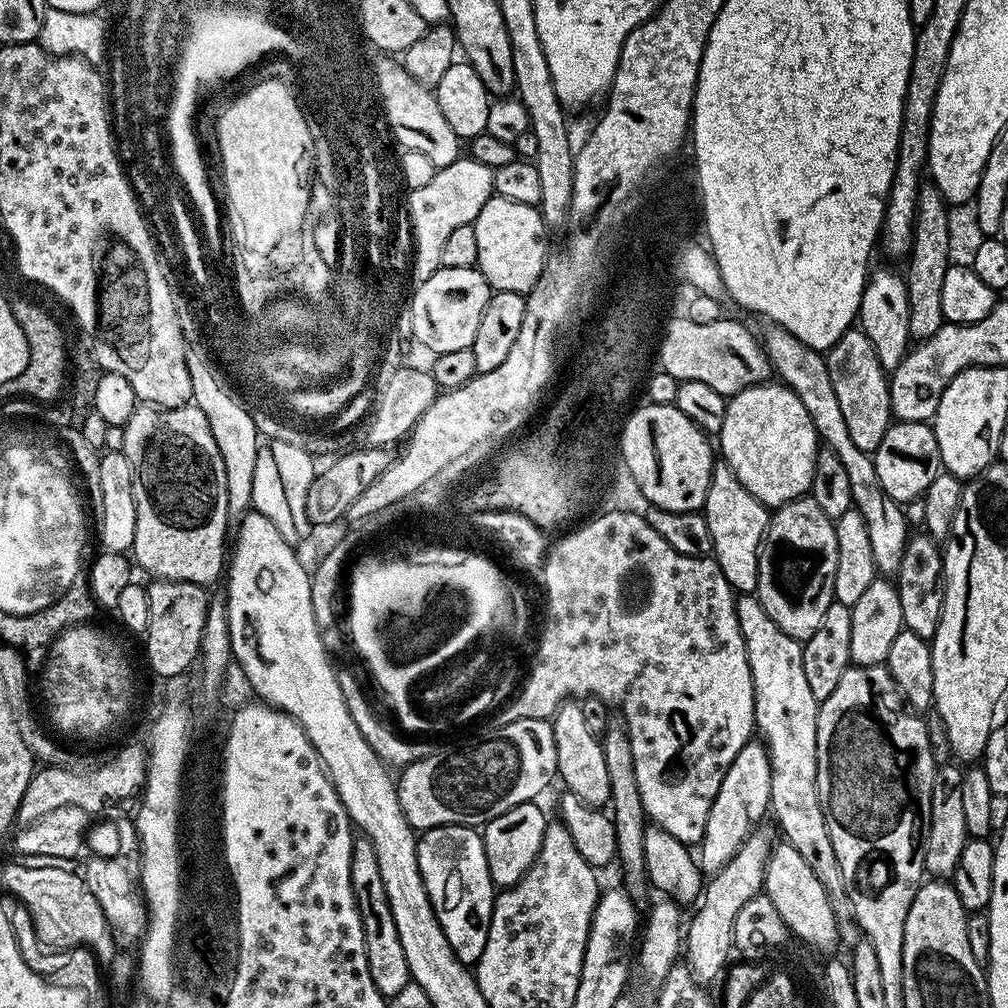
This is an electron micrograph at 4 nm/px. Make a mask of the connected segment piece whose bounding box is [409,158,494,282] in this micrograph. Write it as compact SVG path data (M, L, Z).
M461 158L450 162L450 166L437 168L434 178L426 186L411 189L409 194L410 211L416 216L419 245L412 262L412 279L416 282L430 278L441 268L442 245L458 226L475 224L482 206L492 195L492 173L494 169L471 158Z

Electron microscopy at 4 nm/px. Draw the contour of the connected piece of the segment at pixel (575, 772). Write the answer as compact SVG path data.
M565 702L560 705L550 721L554 730L554 750L556 751L556 776L567 791L574 793L582 802L592 808L603 809L611 801L610 774L606 774L606 754L599 737L590 733L582 718L579 703Z

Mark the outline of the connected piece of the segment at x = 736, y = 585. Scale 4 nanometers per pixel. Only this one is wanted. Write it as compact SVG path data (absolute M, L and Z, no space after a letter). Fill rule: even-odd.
M720 462L712 469L702 514L706 518L706 526L710 526L711 555L733 593L755 593L758 586L760 545L764 542L764 533L768 531L769 509L758 498L754 498L754 494L750 494L742 482L738 482L727 464Z

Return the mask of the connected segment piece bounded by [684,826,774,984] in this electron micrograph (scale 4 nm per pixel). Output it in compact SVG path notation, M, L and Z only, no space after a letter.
M760 826L753 830L745 838L738 854L734 854L734 858L726 862L724 869L709 879L712 881L709 882L708 889L707 884L703 889L704 901L701 902L689 926L687 923L684 932L684 958L697 983L707 984L706 982L712 981L717 975L718 978L723 973L734 950L732 947L734 920L738 911L746 906L746 902L750 902L750 898L761 895L767 862L774 847L773 829L764 827Z

